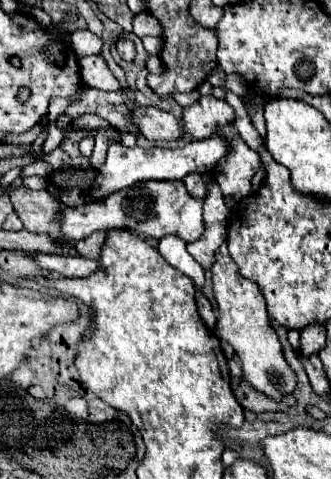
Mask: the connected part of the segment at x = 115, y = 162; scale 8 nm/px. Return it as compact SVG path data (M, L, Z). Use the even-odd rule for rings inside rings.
M210 137L202 141L190 141L186 147L180 149L142 149L142 147L124 147L120 141L108 141L108 157L104 167L98 171L98 177L94 181L94 189L90 191L92 197L104 199L108 193L114 193L118 189L124 189L128 185L134 185L138 181L148 181L148 179L182 179L188 173L204 173L210 171L220 157L224 157L228 145L220 141L220 137Z

